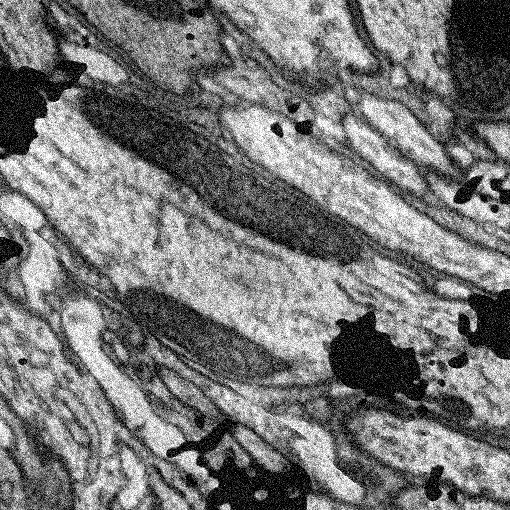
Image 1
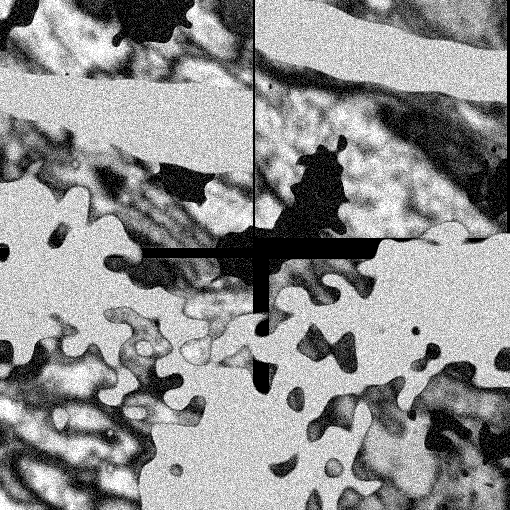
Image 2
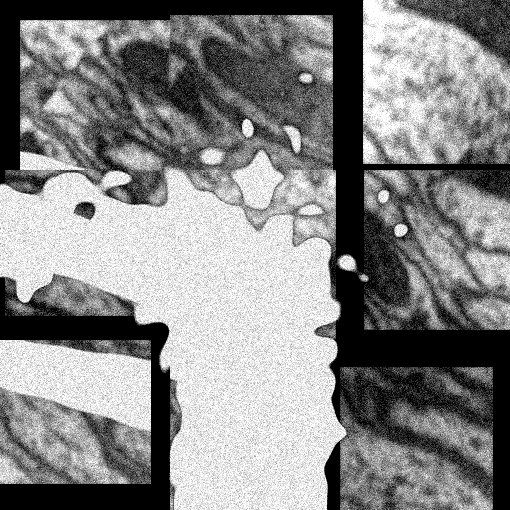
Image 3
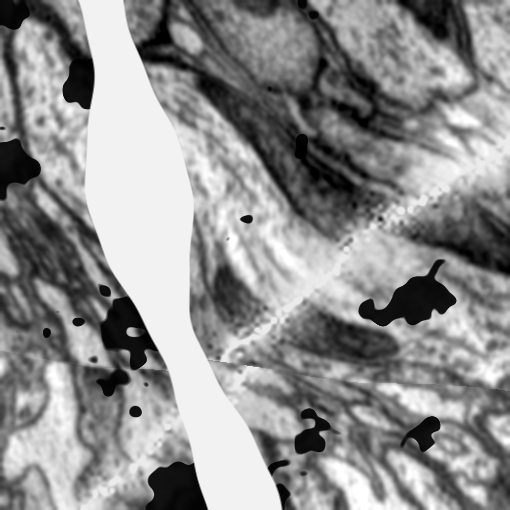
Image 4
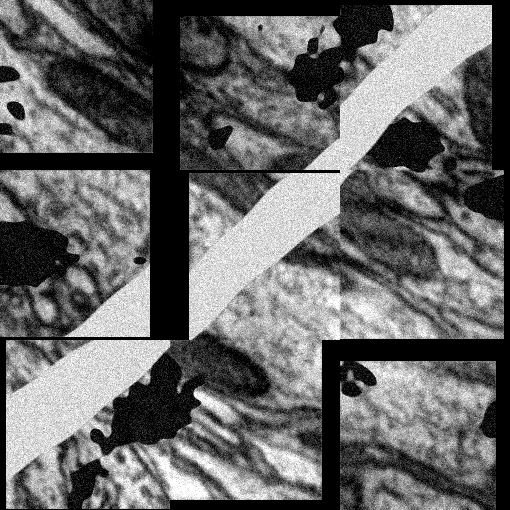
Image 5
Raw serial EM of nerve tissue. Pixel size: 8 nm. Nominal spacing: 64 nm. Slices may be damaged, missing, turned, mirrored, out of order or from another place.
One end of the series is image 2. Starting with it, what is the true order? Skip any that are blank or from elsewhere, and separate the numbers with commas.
2, 4, 1, 5, 3

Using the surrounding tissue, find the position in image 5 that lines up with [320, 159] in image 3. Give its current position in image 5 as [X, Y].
[366, 279]

